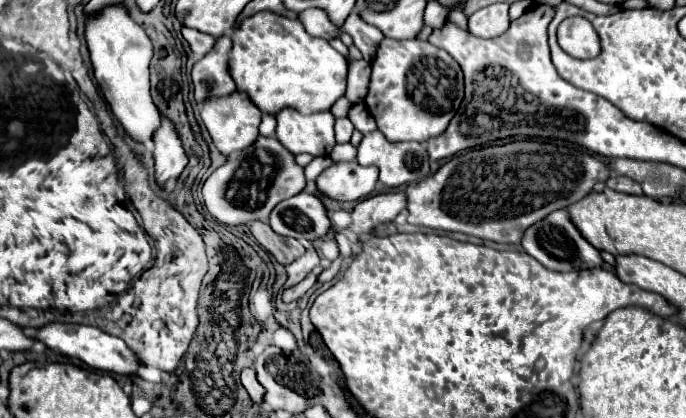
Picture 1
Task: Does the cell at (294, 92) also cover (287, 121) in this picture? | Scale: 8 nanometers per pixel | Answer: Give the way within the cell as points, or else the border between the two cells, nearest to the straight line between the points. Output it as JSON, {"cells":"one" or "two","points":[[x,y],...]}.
{"cells":"two","points":[[275,116],[276,113],[279,113],[282,109],[288,107],[297,109],[300,113],[303,114],[314,114],[330,111]]}

